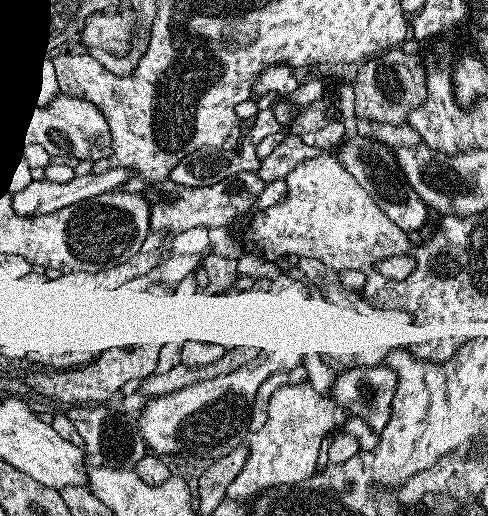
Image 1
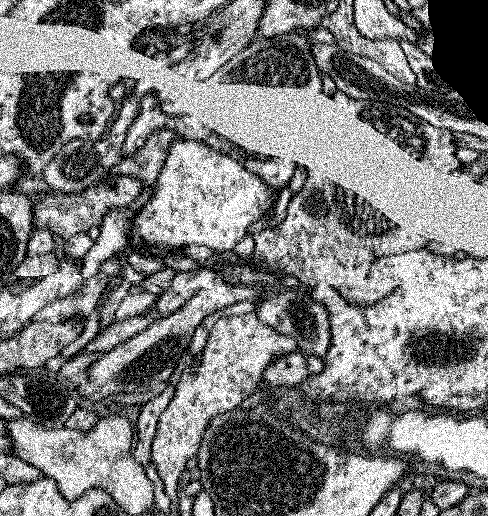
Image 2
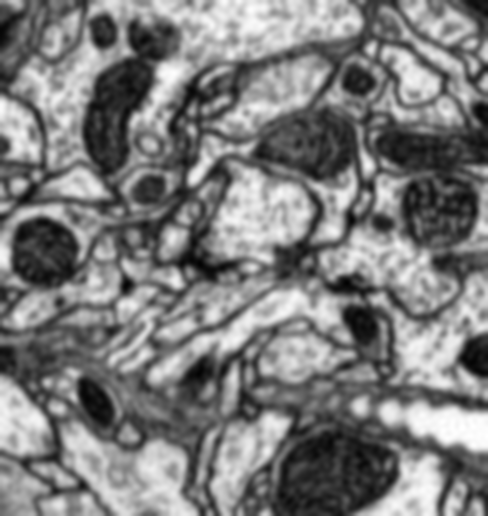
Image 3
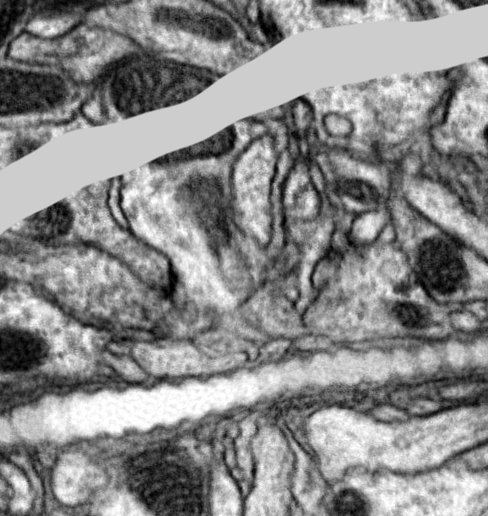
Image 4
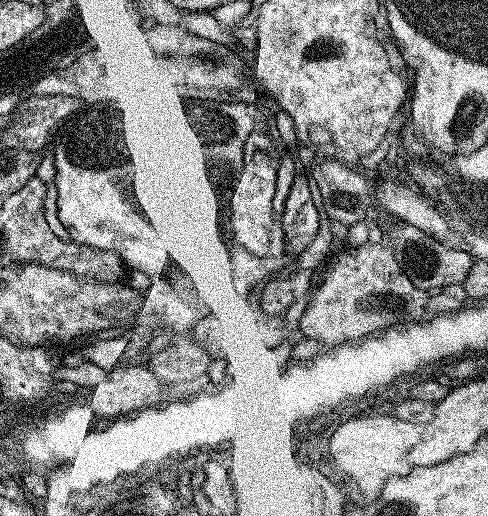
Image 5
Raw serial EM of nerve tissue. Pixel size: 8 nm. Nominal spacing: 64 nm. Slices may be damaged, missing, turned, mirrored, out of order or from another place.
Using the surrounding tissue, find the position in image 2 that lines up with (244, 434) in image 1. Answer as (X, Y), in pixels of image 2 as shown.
(181, 364)

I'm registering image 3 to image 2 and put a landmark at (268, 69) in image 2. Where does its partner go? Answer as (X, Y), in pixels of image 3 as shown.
(311, 147)

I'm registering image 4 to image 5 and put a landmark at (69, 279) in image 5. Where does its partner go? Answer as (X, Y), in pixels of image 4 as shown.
(127, 270)

